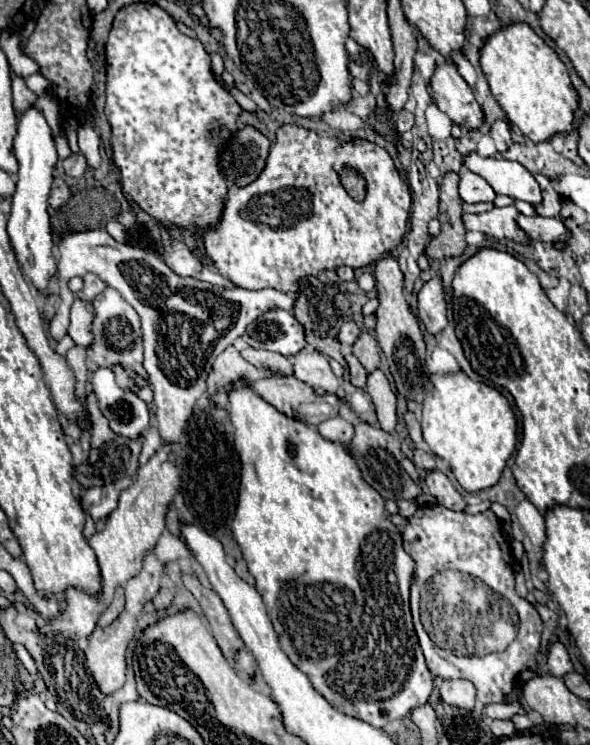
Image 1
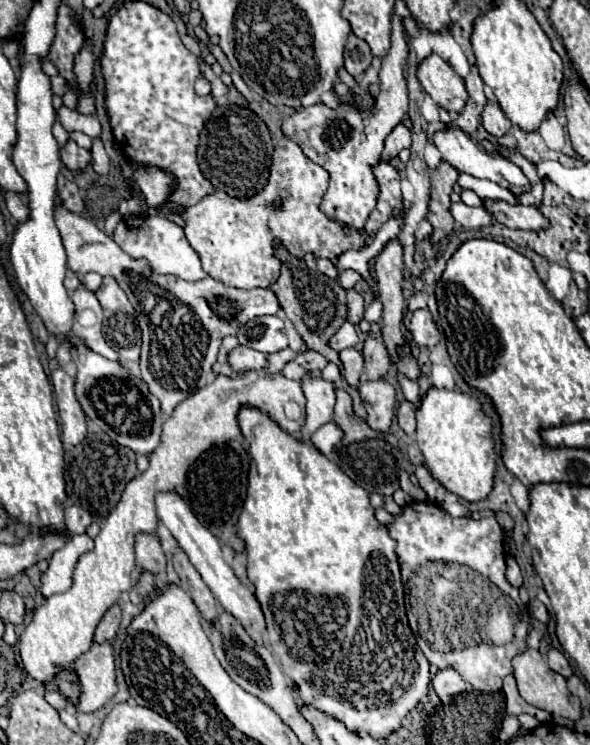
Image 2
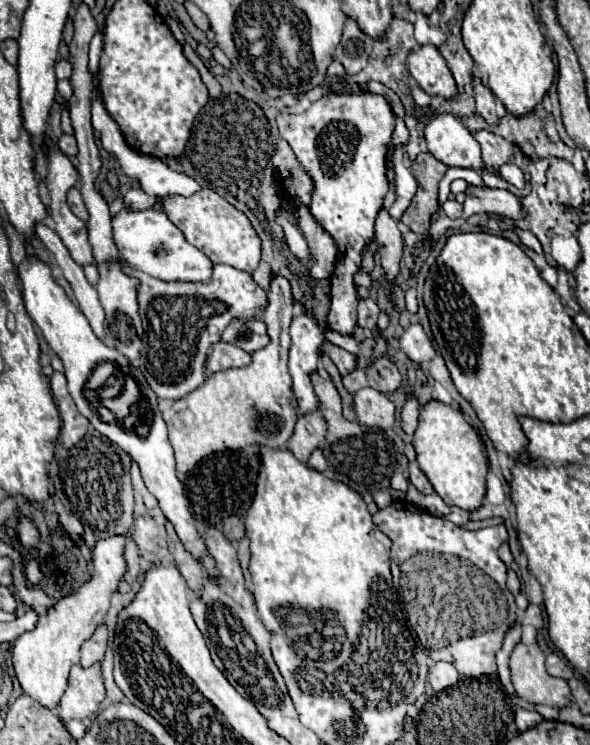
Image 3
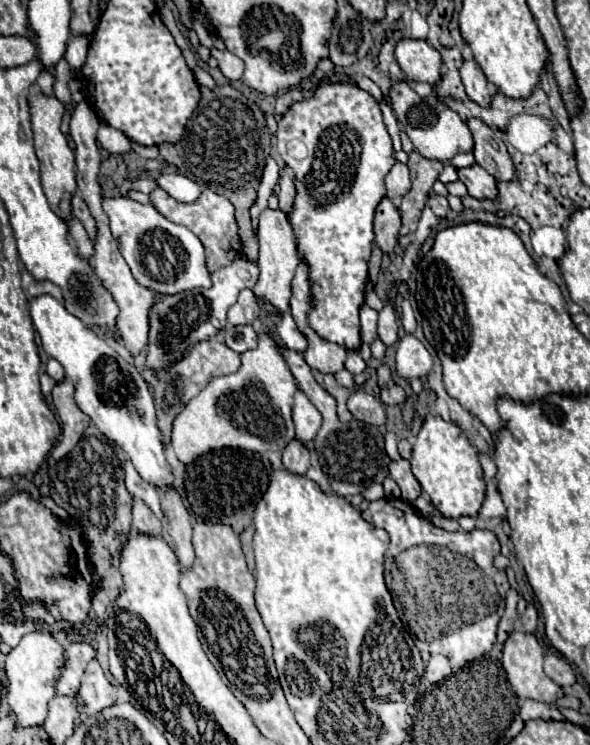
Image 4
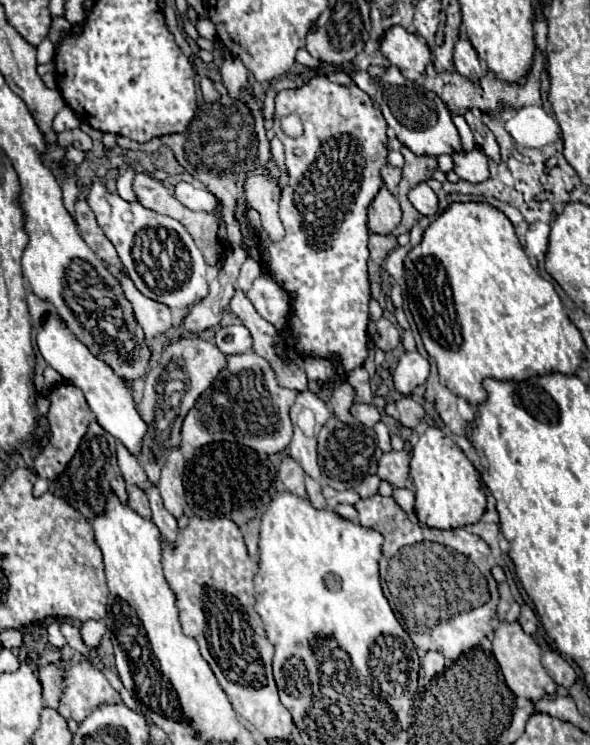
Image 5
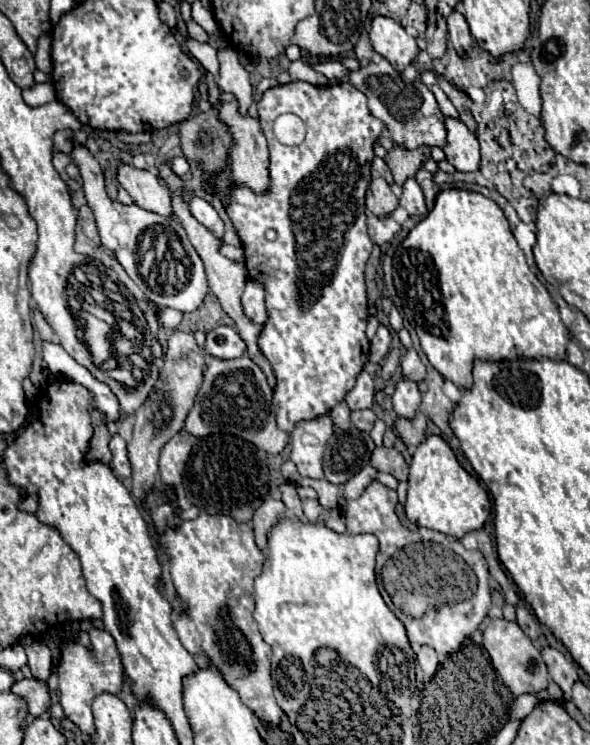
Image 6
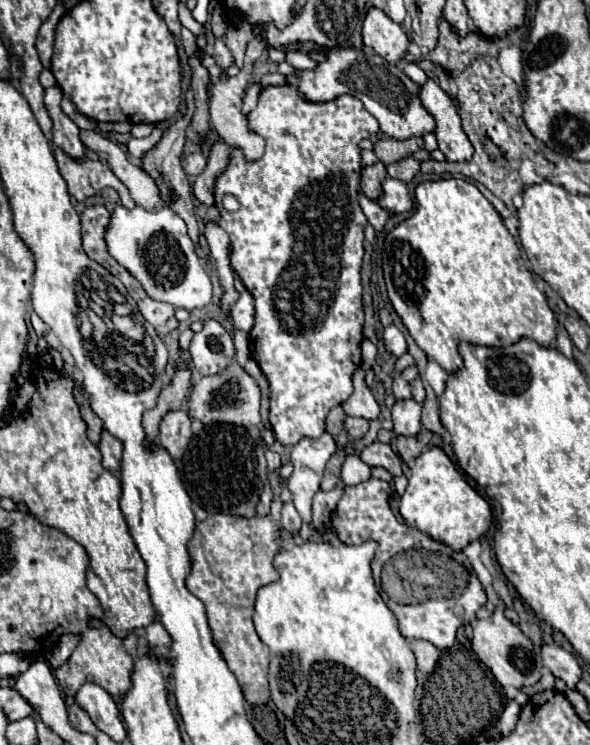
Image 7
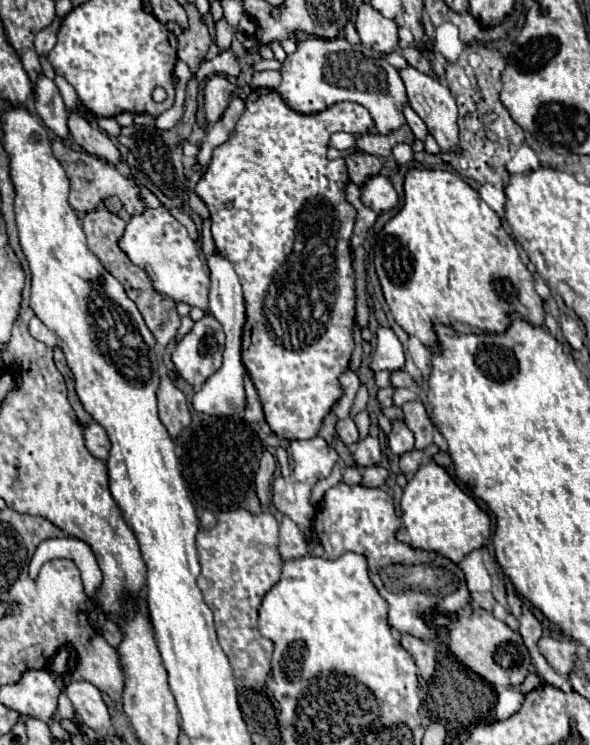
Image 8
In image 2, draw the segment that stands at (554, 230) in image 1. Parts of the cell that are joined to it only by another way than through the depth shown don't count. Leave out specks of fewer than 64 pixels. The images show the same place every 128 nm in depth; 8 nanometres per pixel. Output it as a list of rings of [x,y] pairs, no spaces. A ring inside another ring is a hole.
[[[482,198],[484,208],[490,212],[490,216],[508,226],[508,228],[520,228],[520,230],[540,230],[548,220],[540,214],[536,206],[522,206],[522,204],[508,204],[504,200],[496,198]]]

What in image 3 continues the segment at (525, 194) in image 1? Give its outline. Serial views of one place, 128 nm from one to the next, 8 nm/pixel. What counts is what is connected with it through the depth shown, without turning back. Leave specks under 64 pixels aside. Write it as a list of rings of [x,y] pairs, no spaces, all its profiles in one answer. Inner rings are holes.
[[[430,106],[414,108],[414,118],[424,124],[428,152],[446,166],[464,166],[480,172],[480,144],[454,114],[434,114]],[[504,164],[504,168],[500,168],[500,176],[502,176],[506,182],[514,184],[516,188],[522,188],[522,186],[524,186],[524,174],[522,174],[522,170],[520,170],[518,166],[514,166],[514,164]]]

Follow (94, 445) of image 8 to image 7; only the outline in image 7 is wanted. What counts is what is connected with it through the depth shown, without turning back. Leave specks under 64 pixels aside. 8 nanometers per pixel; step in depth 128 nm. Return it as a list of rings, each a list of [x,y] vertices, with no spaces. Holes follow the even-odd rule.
[[[104,430],[102,436],[100,436],[98,450],[102,454],[102,466],[108,468],[108,470],[112,470],[112,472],[118,472],[118,468],[120,468],[120,456],[122,456],[122,444],[120,444],[120,440],[116,440],[114,436],[110,436]]]

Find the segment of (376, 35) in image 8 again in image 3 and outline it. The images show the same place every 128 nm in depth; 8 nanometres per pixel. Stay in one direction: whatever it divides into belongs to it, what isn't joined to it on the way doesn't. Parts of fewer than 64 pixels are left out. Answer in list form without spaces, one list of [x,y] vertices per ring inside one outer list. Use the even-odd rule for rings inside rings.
[[[418,46],[408,54],[406,64],[410,76],[426,94],[442,98],[456,96],[456,82],[436,46]]]

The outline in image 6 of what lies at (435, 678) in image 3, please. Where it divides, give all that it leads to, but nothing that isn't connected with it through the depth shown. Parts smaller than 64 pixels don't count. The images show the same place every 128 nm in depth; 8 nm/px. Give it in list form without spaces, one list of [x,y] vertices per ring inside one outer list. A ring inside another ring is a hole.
[[[420,648],[416,654],[418,654],[420,668],[424,672],[428,672],[428,674],[436,672],[436,668],[438,668],[438,656],[436,656],[436,652],[432,648]]]

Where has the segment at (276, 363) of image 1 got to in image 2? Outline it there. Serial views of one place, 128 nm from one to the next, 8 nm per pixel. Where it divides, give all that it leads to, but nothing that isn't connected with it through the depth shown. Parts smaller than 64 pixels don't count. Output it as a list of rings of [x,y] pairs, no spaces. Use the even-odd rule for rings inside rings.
[[[236,346],[230,354],[228,354],[228,364],[232,366],[232,370],[236,372],[244,372],[244,370],[260,370],[266,364],[266,356],[262,352],[256,352],[252,348],[244,348],[244,346]]]

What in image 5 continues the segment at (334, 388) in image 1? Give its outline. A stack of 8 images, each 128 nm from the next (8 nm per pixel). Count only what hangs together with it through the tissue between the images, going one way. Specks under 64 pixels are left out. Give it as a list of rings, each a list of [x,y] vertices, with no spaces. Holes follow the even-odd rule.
[[[284,458],[278,470],[278,480],[282,482],[282,488],[304,498],[304,470],[292,460],[292,458]]]

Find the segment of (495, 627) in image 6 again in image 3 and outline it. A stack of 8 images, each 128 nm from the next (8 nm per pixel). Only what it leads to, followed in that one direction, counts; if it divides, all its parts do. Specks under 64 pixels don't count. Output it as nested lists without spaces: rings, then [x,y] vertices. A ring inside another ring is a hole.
[[[518,642],[510,654],[510,672],[512,672],[512,686],[518,694],[518,698],[530,702],[530,704],[548,704],[548,706],[556,706],[556,708],[564,708],[566,704],[572,702],[572,694],[568,688],[566,680],[554,678],[546,672],[544,668],[544,652],[540,652],[538,644],[522,644]]]

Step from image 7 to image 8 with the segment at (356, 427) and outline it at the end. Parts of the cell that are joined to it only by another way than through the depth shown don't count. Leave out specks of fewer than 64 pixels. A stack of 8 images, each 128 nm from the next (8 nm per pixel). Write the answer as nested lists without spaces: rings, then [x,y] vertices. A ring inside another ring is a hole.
[[[344,418],[344,420],[338,420],[336,422],[336,432],[340,436],[340,440],[346,444],[346,446],[352,446],[358,442],[358,430],[356,430],[356,424],[352,418]]]

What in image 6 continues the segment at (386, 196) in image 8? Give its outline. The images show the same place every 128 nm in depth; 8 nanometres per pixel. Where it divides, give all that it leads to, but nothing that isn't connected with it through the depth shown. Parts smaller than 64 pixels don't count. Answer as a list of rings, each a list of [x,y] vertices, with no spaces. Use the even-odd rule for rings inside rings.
[[[408,178],[404,182],[402,192],[400,192],[400,198],[398,198],[398,204],[408,214],[418,214],[418,216],[424,216],[426,214],[426,204],[424,204],[424,198],[422,198],[422,190],[416,184],[414,178]]]

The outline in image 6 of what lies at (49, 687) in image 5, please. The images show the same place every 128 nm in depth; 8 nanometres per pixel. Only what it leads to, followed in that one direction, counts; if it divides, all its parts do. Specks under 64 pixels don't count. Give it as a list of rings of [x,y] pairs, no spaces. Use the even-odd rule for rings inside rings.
[[[20,680],[20,682],[14,682],[10,692],[18,698],[22,698],[26,702],[26,708],[28,708],[28,714],[32,716],[42,716],[48,706],[50,706],[50,692],[48,692],[48,686],[46,682],[42,680]]]

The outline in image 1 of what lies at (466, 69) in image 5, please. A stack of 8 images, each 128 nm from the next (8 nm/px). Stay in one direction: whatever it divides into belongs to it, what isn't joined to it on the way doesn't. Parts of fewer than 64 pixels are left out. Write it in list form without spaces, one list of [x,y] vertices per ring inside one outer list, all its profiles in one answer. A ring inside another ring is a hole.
[[[496,120],[496,122],[492,124],[488,136],[494,140],[498,152],[504,152],[504,150],[510,146],[510,142],[512,142],[512,138],[510,138],[510,128],[508,128],[508,122],[506,122],[506,120]]]

